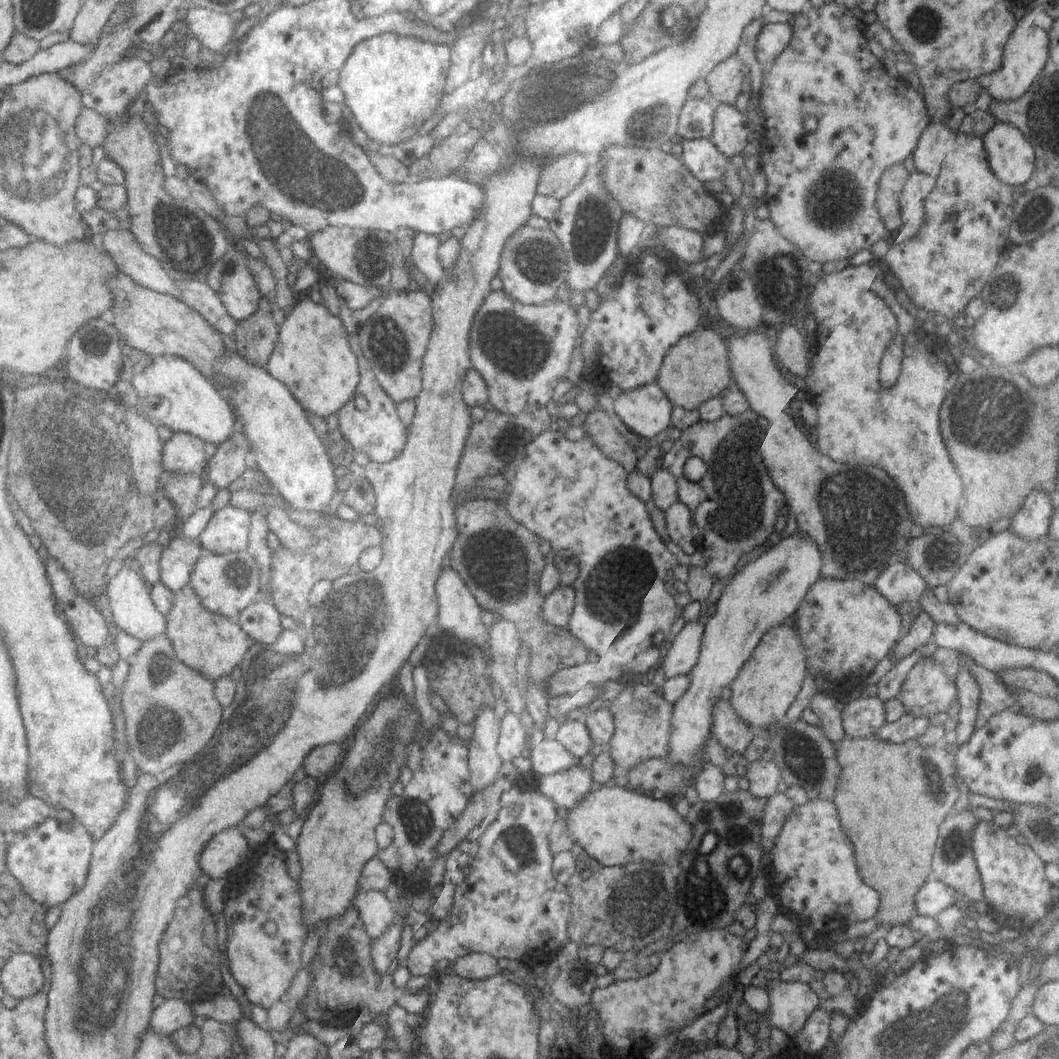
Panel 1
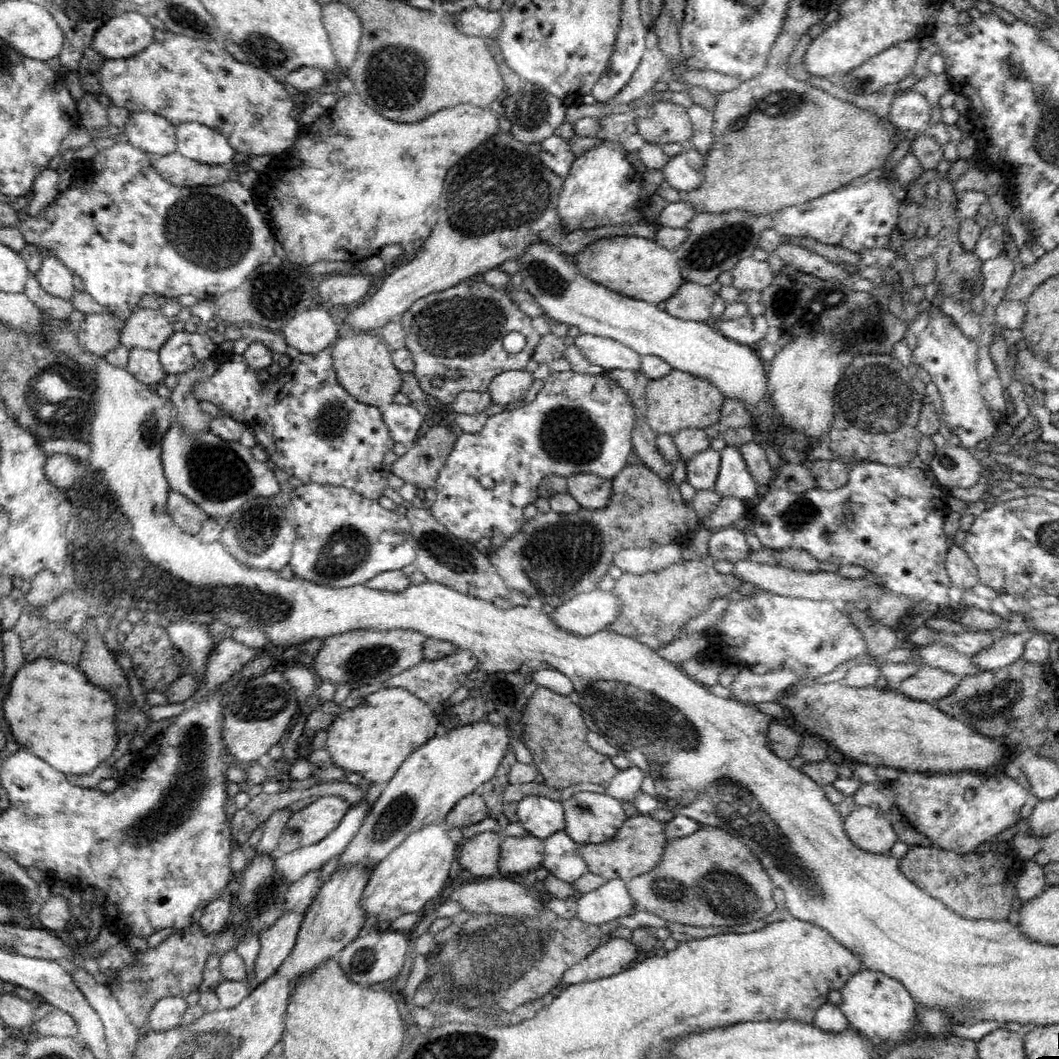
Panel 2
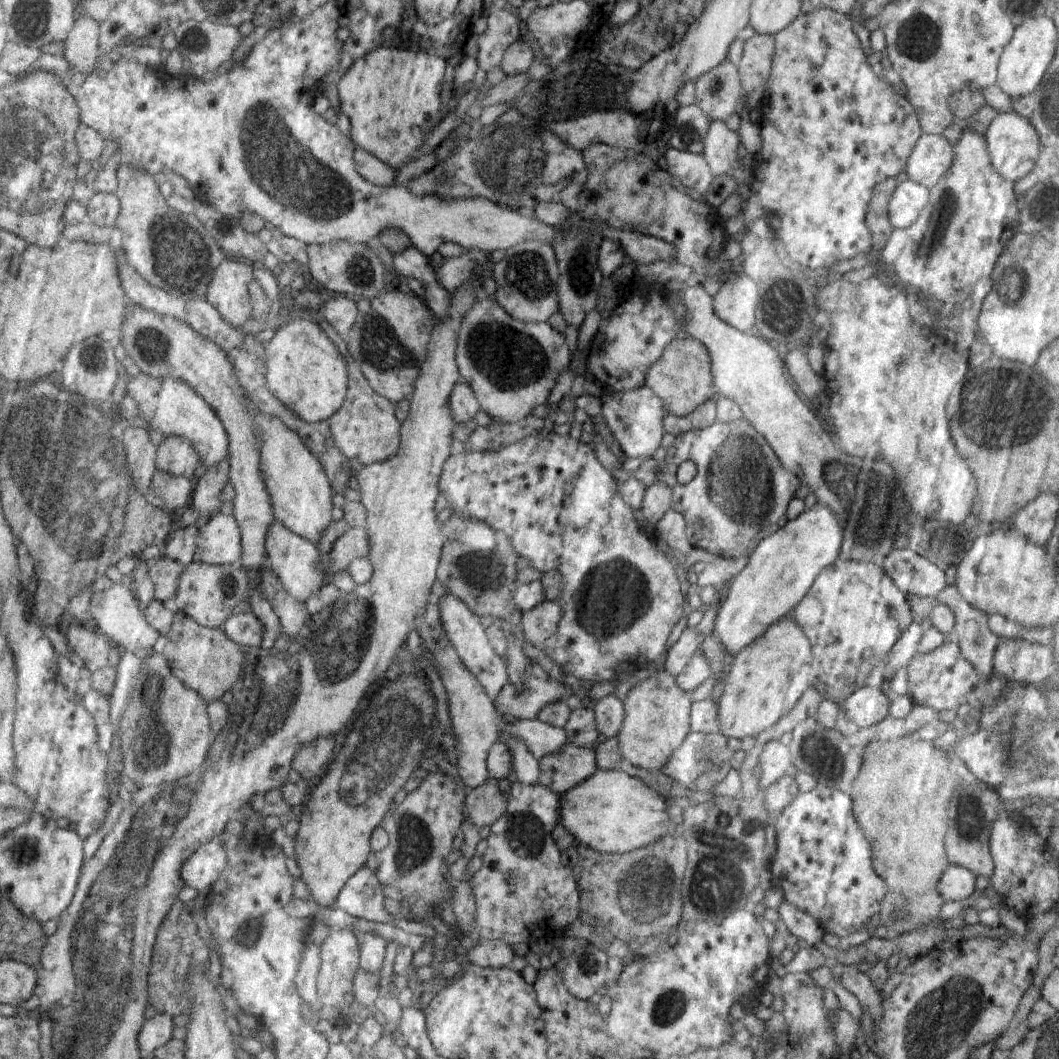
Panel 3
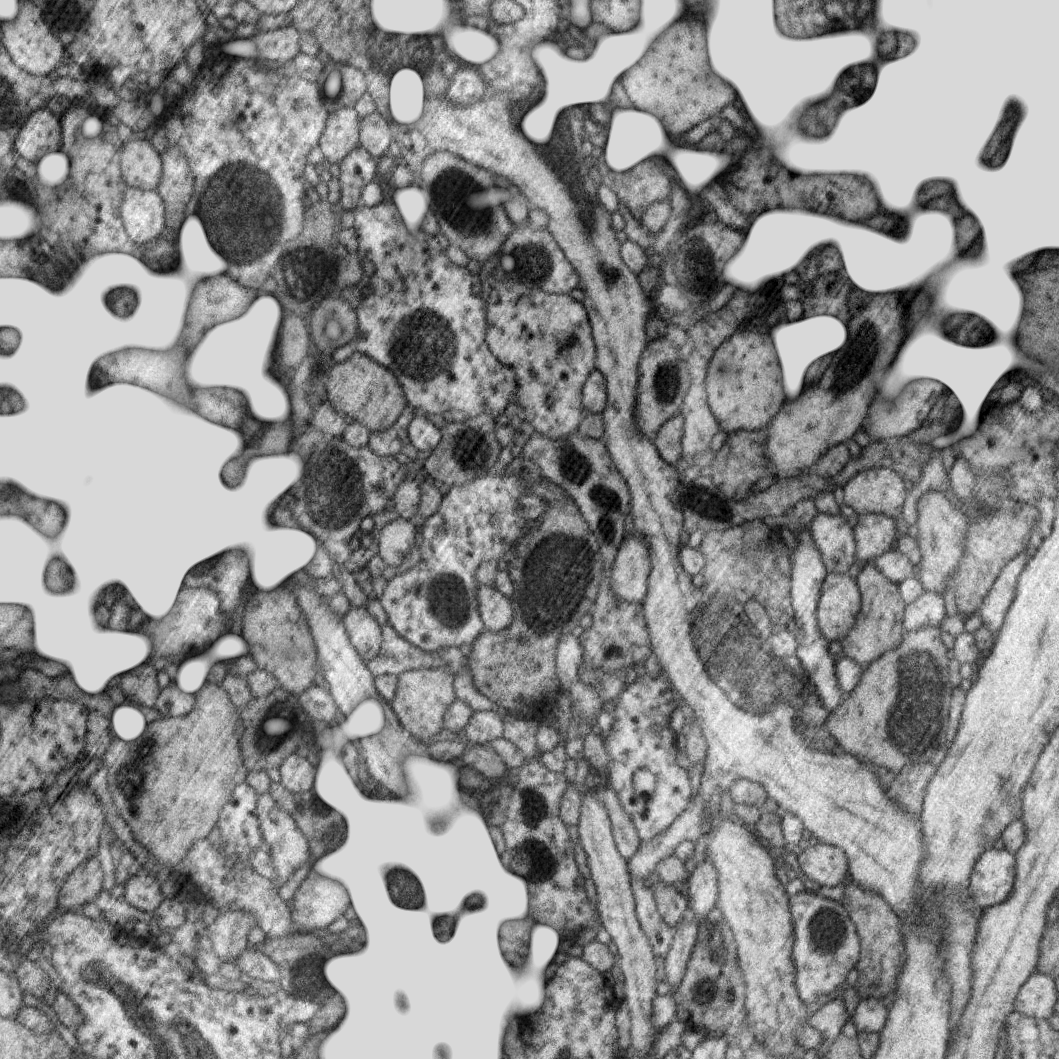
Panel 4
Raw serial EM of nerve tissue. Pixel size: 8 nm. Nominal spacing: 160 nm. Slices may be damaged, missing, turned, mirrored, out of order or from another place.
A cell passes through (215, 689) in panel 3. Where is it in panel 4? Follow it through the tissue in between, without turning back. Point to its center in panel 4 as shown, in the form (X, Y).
(879, 629)

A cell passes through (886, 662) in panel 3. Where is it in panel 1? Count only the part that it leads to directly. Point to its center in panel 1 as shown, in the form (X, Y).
(921, 630)

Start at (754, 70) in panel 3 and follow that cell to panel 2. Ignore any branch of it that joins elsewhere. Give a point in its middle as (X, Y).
(57, 280)

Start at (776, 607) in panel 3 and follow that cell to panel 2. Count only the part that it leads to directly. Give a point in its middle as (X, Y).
(693, 347)

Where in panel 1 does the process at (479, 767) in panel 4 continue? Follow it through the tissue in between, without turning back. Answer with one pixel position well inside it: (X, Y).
(546, 757)

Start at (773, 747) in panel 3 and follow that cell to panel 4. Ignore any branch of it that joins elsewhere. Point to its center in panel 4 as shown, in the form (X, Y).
(299, 776)

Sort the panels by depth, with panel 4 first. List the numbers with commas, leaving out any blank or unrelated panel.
4, 2, 1, 3

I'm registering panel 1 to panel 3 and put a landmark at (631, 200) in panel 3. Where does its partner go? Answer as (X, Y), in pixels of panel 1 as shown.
(639, 189)

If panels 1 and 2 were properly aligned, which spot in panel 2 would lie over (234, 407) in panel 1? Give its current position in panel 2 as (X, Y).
(425, 810)

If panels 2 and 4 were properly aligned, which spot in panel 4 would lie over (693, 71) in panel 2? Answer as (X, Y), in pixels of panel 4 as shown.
(83, 708)

